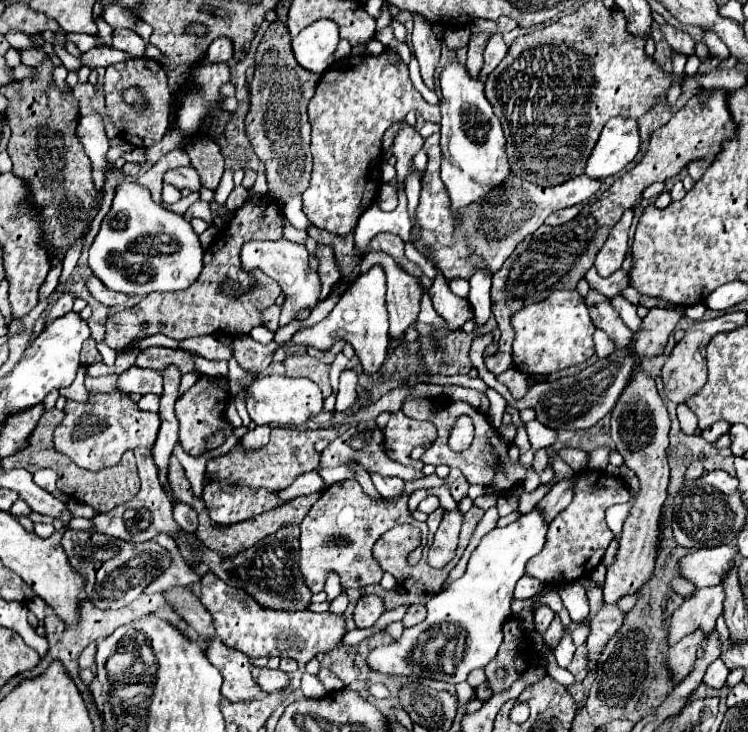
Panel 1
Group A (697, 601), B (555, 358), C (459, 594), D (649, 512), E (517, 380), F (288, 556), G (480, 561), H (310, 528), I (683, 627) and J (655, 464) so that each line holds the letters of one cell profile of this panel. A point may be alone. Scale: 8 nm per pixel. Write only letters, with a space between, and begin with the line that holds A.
A I
B
C G
D J
E
F
H

